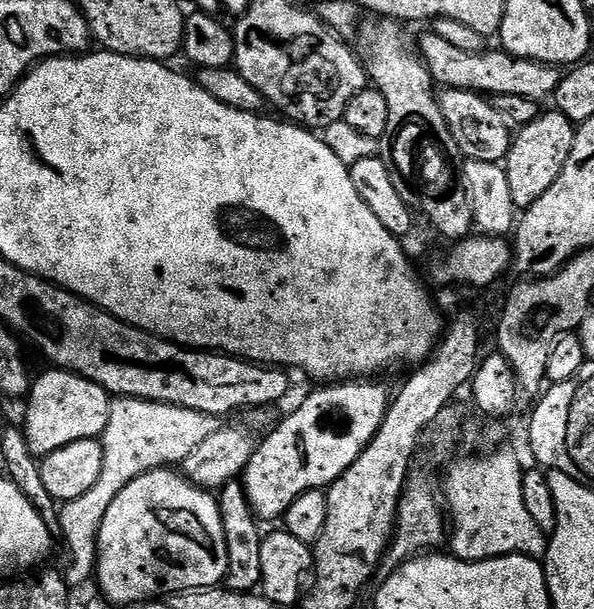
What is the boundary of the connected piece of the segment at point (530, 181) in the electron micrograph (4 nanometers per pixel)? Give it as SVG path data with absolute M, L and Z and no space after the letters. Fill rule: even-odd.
M550 109L549 112L538 114L537 119L527 126L520 128L514 134L513 143L509 147L509 152L505 154L503 166L507 173L507 182L511 188L511 201L515 201L518 209L524 209L535 205L555 181L559 181L559 173L563 173L563 165L567 165L567 157L571 157L571 149L575 145L575 133L577 127L568 119L563 112L556 109Z

